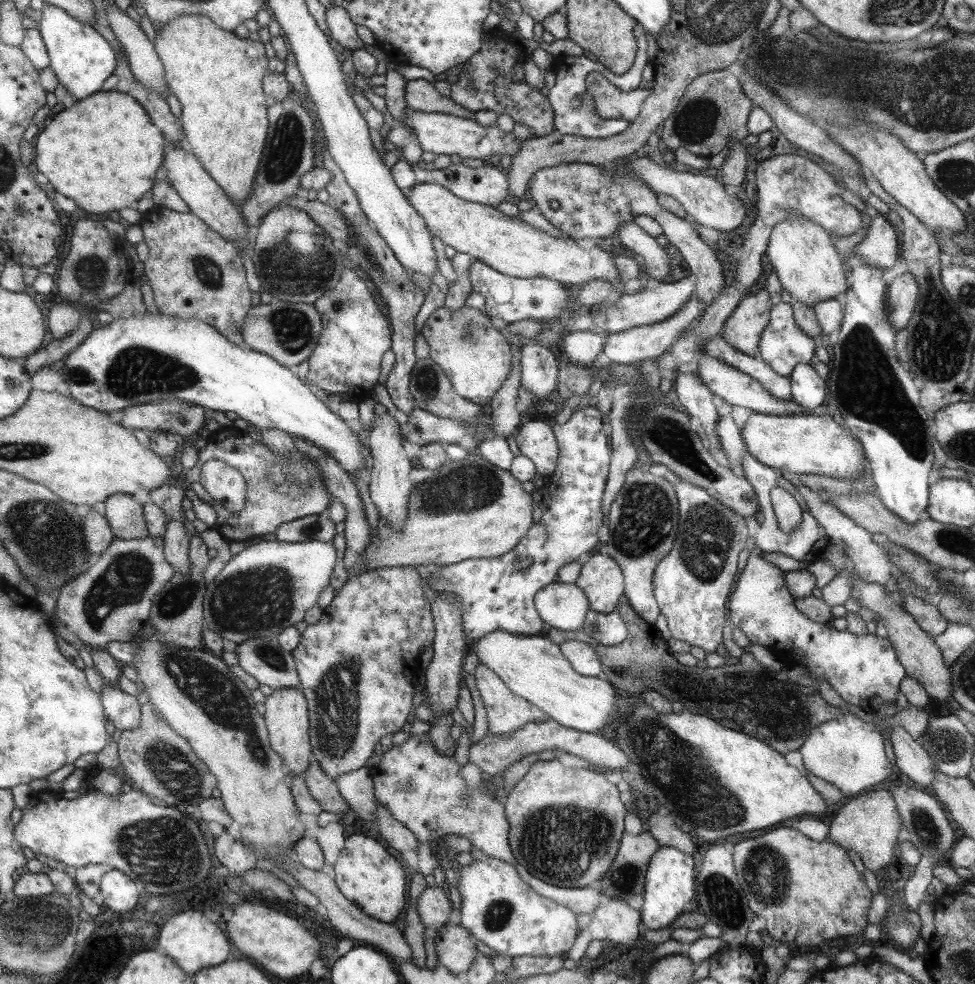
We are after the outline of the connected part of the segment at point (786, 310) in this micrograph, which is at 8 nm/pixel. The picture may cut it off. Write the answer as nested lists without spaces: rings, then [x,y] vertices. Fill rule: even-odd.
[[[780,301],[774,306],[759,343],[757,357],[787,378],[796,364],[809,364],[813,358],[813,342],[798,327],[790,303]]]

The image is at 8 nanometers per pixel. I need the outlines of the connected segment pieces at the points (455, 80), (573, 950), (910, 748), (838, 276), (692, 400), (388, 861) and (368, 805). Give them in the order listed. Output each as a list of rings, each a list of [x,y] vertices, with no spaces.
[[[499,27],[483,30],[479,52],[460,66],[459,74],[453,73],[449,99],[474,114],[487,109],[495,112],[496,116],[509,115],[513,122],[532,128],[535,137],[549,134],[554,129],[554,112],[546,97],[524,82],[522,69],[526,58],[520,42],[513,36]]]
[[[611,900],[611,902],[607,902],[603,908],[597,908],[587,928],[579,931],[578,939],[574,940],[573,946],[564,954],[568,965],[579,962],[584,955],[587,944],[589,944],[591,940],[610,940],[612,945],[621,944],[622,946],[631,947],[638,939],[640,926],[639,916],[639,913],[629,907],[624,900]]]
[[[903,727],[888,730],[890,753],[895,756],[897,772],[907,776],[911,782],[928,790],[936,773],[936,766],[928,752],[913,740]]]
[[[790,214],[788,218],[774,227],[767,243],[766,255],[777,275],[781,288],[789,294],[792,301],[796,300],[805,306],[813,307],[818,302],[822,302],[822,300],[836,299],[843,296],[846,291],[846,277],[837,255],[837,250],[832,243],[833,238],[831,238],[826,229],[803,218],[800,214]]]
[[[680,371],[675,378],[675,394],[688,414],[698,418],[700,426],[709,438],[707,450],[724,462],[715,432],[718,416],[711,403],[714,394],[704,385],[697,372],[687,374]]]
[[[361,834],[348,836],[333,863],[333,870],[333,880],[339,892],[369,918],[392,924],[393,918],[405,906],[407,882],[403,868],[374,839]]]
[[[370,767],[358,768],[337,776],[334,782],[339,795],[351,809],[355,808],[355,814],[361,818],[362,822],[372,822],[375,818],[376,801]]]

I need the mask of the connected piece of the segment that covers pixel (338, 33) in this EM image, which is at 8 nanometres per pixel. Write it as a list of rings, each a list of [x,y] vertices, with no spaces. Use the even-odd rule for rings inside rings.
[[[331,4],[326,9],[325,16],[330,30],[329,36],[336,45],[347,48],[349,52],[365,48],[365,45],[357,37],[354,22],[349,18],[344,8]]]

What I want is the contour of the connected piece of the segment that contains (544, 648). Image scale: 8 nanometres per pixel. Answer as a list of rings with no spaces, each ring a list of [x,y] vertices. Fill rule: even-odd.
[[[497,629],[469,639],[468,644],[468,652],[474,654],[481,665],[491,669],[511,692],[539,707],[549,719],[565,728],[599,732],[615,714],[615,694],[609,682],[576,673],[558,645],[546,636],[521,636]]]

